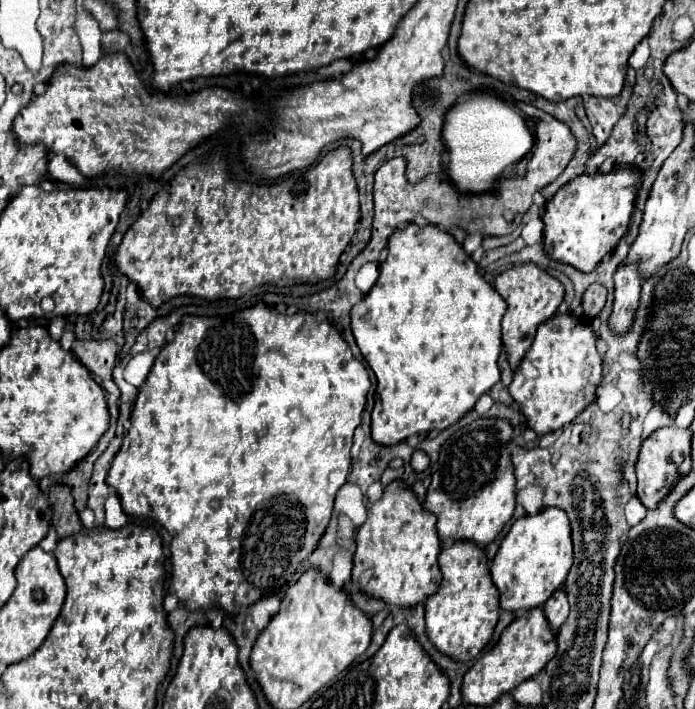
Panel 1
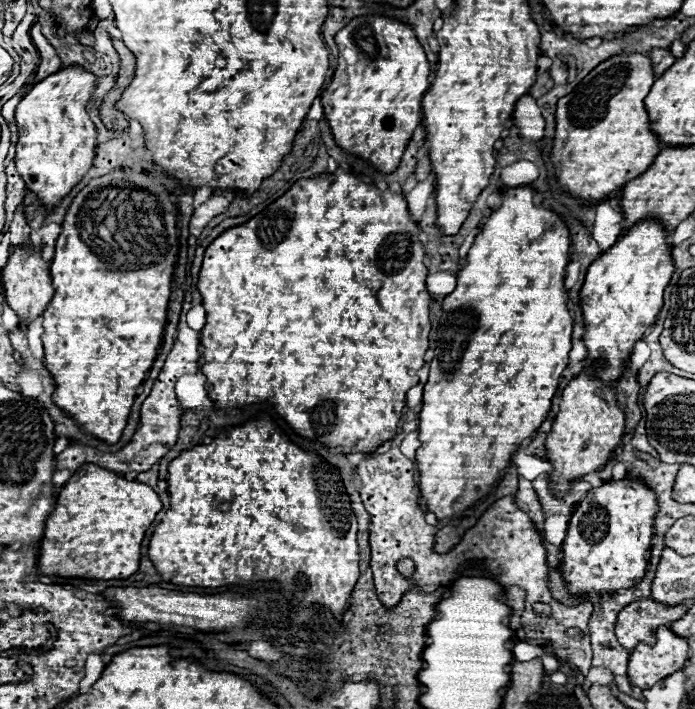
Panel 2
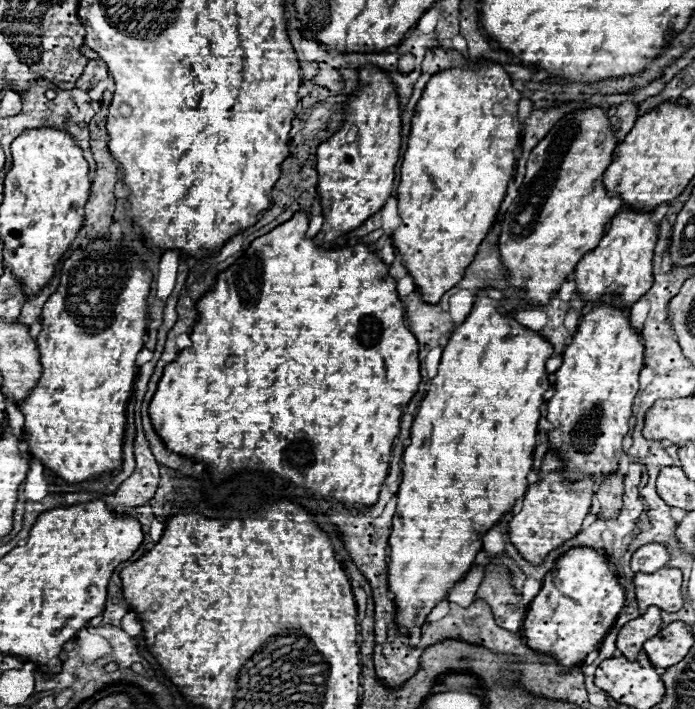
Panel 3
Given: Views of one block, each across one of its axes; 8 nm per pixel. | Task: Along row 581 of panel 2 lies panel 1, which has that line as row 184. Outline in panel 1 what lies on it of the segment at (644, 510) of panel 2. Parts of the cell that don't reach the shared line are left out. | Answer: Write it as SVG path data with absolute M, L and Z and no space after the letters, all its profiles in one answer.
M620 166L612 172L576 176L564 184L544 210L544 252L582 272L590 272L610 250L616 248L628 230L634 202L642 184L642 172L634 166Z

